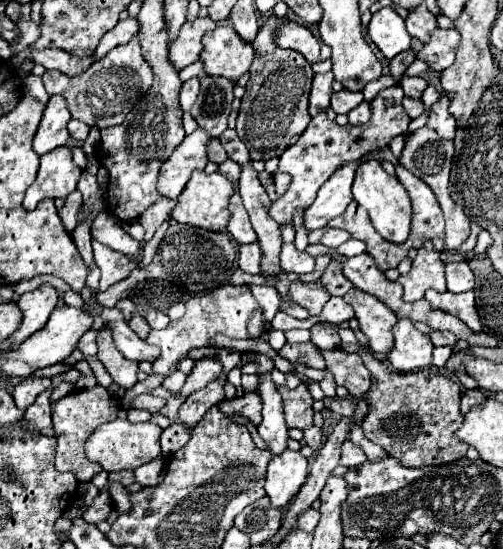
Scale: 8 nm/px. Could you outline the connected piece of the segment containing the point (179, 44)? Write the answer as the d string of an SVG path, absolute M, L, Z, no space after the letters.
M197 17L191 23L187 21L181 27L179 37L169 47L169 59L171 59L173 67L175 69L183 69L183 67L195 63L199 59L201 51L203 51L203 43L201 43L203 35L207 31L215 29L215 27L217 27L217 23L213 19L209 19L209 17L205 17L205 19Z

